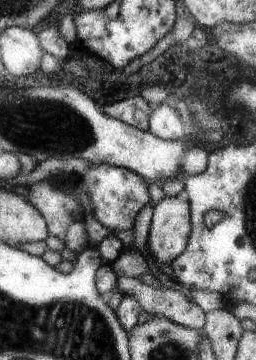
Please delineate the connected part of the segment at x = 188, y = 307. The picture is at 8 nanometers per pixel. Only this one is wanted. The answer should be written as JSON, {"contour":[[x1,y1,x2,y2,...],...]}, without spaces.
{"contour":[[119,276,115,280,115,290,122,297,133,298,141,310,154,314,156,317,166,317,169,321,186,328,200,330,205,322,205,313,196,305,188,302,177,289,158,290,127,276]]}

